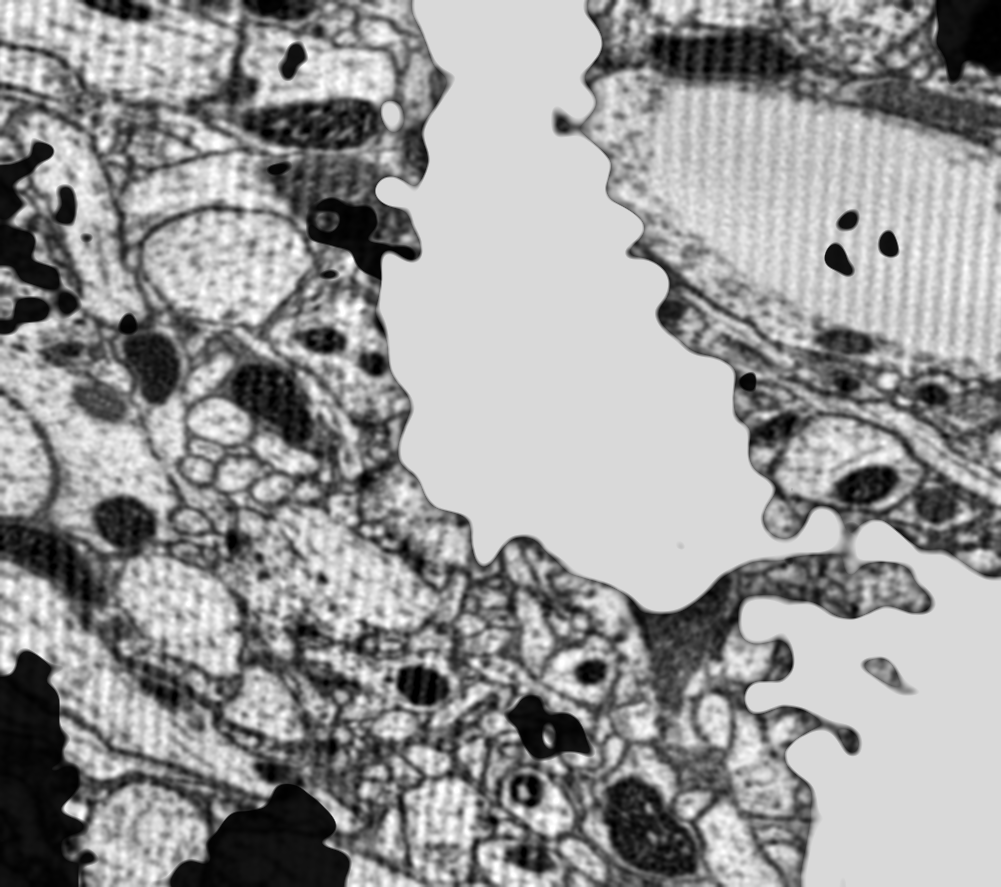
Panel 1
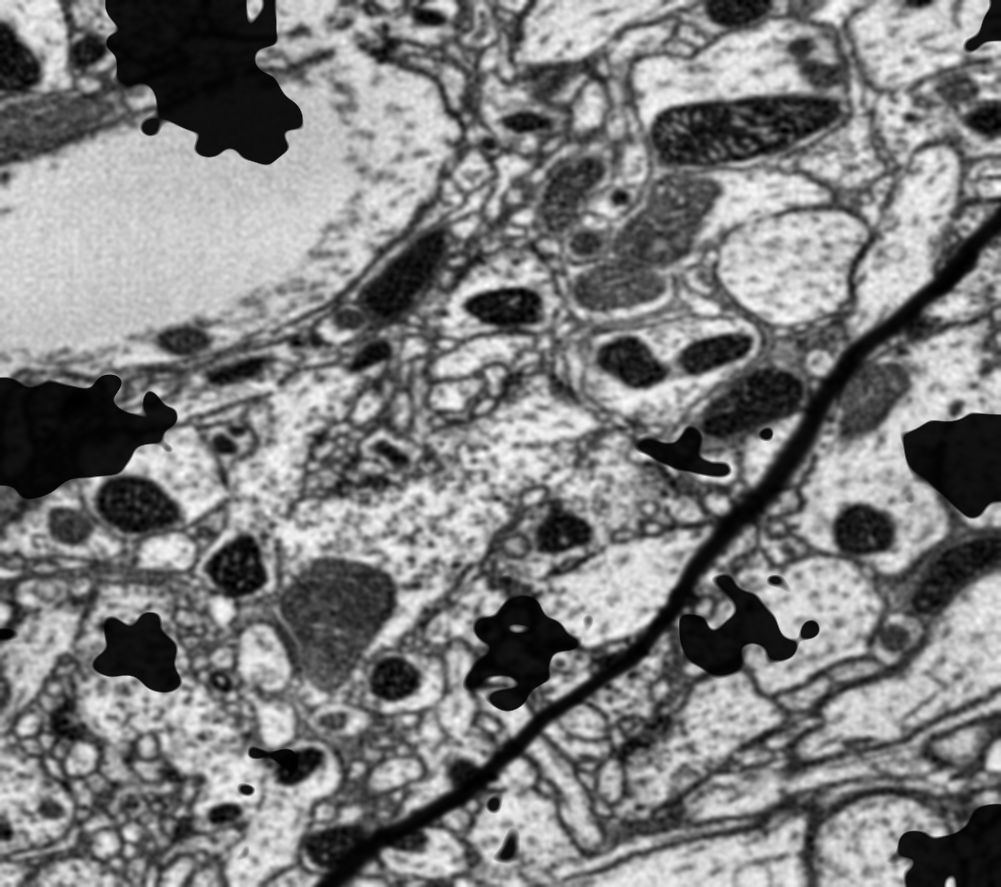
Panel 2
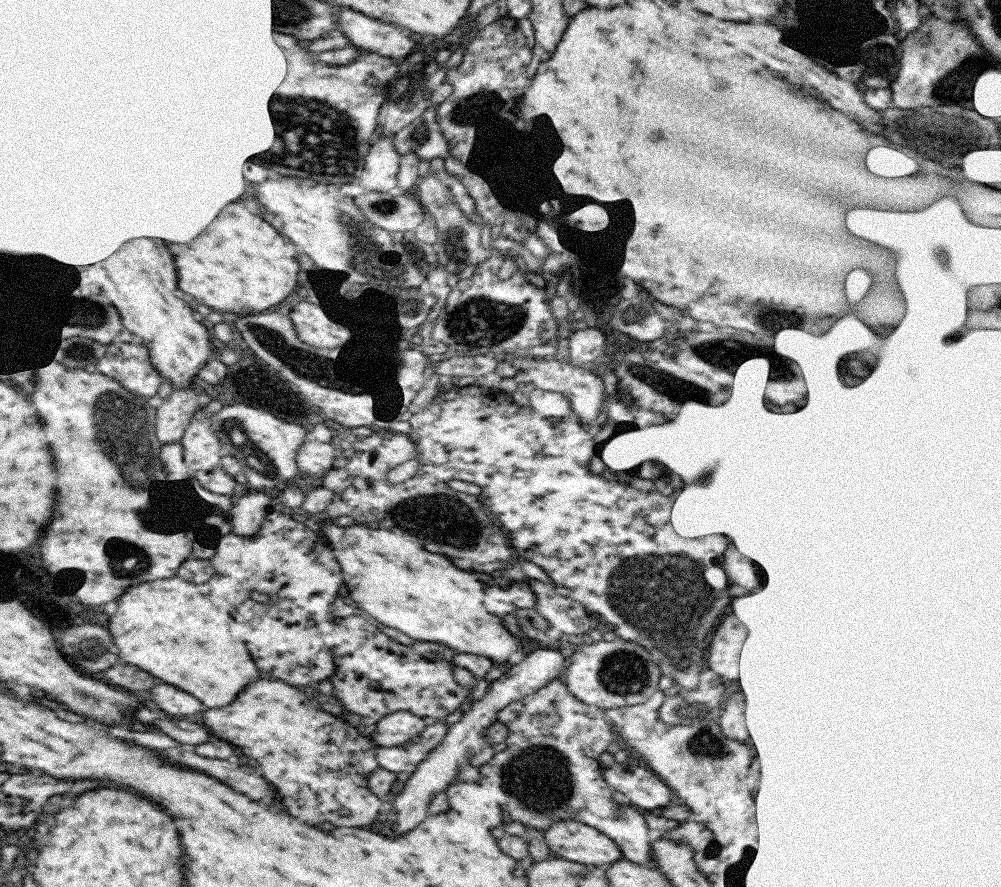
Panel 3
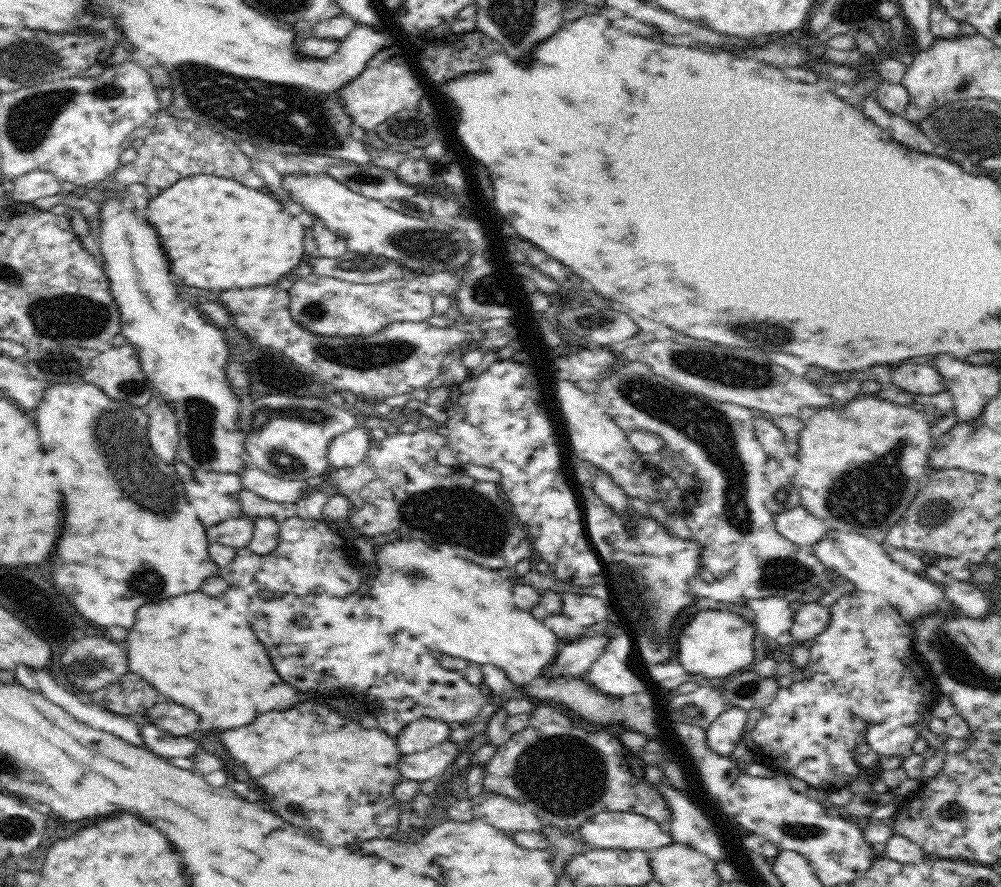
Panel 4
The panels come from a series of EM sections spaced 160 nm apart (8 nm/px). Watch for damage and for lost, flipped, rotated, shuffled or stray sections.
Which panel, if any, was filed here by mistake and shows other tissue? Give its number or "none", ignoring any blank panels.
none

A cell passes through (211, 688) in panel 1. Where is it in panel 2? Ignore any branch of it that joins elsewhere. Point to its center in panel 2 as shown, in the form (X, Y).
(801, 699)

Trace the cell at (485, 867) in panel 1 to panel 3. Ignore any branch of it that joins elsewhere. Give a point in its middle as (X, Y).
(561, 883)

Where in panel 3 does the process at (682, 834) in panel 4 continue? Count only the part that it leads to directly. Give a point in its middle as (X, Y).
(675, 860)

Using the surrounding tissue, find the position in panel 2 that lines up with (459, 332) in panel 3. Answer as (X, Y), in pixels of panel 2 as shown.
(549, 320)

